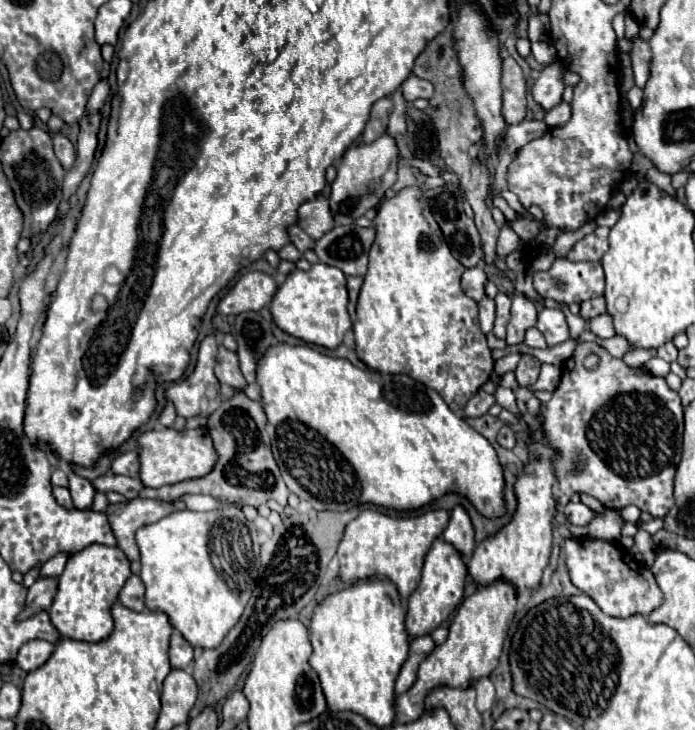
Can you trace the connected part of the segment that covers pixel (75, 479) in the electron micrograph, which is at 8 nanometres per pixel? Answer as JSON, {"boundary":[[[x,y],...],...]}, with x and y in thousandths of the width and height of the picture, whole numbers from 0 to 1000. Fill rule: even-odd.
{"boundary":[[[108,647],[99,649],[99,671],[102,671],[102,682],[108,696],[114,699],[128,699],[134,690],[134,679],[137,679],[137,668],[131,666],[128,658],[111,652]]]}

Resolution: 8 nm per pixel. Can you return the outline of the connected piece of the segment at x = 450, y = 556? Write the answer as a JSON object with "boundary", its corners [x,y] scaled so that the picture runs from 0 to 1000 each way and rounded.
{"boundary":[[[629,737],[612,762],[609,792],[586,825],[586,844],[583,844],[586,868],[588,871],[620,868],[629,858],[635,858],[660,830],[666,819],[669,792],[672,792],[672,775],[666,770],[663,756],[658,756],[658,751],[652,751],[652,745],[646,745],[643,740]]]}

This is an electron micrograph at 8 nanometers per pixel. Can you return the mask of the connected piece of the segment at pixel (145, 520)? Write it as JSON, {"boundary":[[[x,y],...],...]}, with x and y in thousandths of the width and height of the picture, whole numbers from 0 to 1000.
{"boundary":[[[183,685],[177,690],[157,690],[154,707],[160,726],[168,737],[168,748],[180,756],[186,767],[197,767],[197,745],[194,745],[194,729],[197,723],[226,715],[229,710],[246,704],[249,699],[266,696],[263,690],[243,690],[243,688],[229,688],[229,685]]]}

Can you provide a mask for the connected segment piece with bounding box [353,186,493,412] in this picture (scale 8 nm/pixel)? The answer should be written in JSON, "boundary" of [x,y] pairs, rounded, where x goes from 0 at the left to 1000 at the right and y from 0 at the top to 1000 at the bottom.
{"boundary":[[[586,255],[571,268],[545,279],[540,307],[540,332],[531,342],[531,370],[525,375],[514,438],[508,444],[511,471],[517,490],[537,507],[551,512],[586,512],[600,523],[623,532],[635,540],[649,562],[663,562],[669,551],[704,521],[709,510],[709,488],[701,474],[701,463],[689,449],[686,414],[669,405],[660,392],[666,362],[649,351],[643,334],[635,334],[632,323],[620,315],[609,296],[614,271],[606,255]]]}

